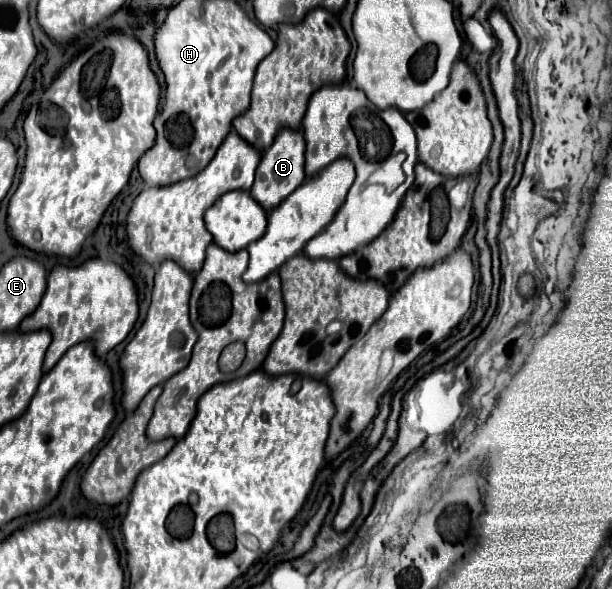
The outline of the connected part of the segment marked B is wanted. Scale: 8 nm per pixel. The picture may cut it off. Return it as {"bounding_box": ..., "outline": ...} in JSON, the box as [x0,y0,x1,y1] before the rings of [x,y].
{"bounding_box":[250,128,306,210],"outline":[[[282,128],[276,134],[272,146],[262,152],[260,164],[256,168],[256,180],[254,180],[252,188],[250,188],[250,194],[266,210],[272,210],[278,202],[282,202],[294,188],[298,188],[306,180],[304,150],[306,150],[306,142],[304,142],[302,130],[298,130],[298,128]]]}

